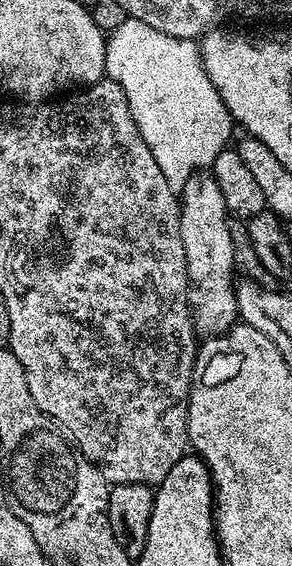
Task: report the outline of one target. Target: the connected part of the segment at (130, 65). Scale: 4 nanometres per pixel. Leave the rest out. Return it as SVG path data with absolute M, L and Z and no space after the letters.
M127 17L126 22L106 38L106 72L111 81L124 87L124 95L128 95L128 107L132 111L132 119L148 147L152 151L152 159L160 163L160 171L164 171L164 179L168 179L175 191L181 191L191 174L197 174L207 167L213 166L216 155L231 144L230 136L236 130L234 116L220 99L216 87L208 79L202 66L202 55L194 41L176 39L172 35L164 35L164 31L156 31L156 27L148 27L148 23L140 23L140 19Z

